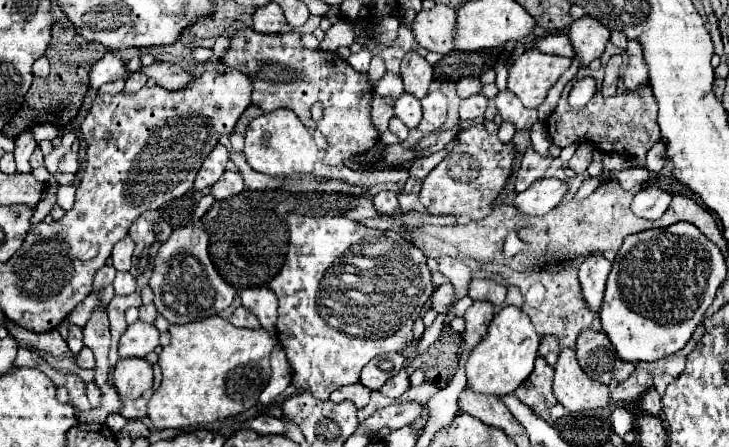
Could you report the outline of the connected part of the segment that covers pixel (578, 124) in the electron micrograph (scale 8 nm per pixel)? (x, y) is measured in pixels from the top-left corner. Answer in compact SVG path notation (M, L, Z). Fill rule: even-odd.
M609 42L609 46L605 48L603 56L601 56L601 68L597 72L593 72L591 68L579 68L577 76L567 82L565 90L563 90L563 96L559 100L559 106L555 108L555 112L545 120L545 126L547 126L547 132L551 136L551 142L557 144L559 148L565 148L567 144L571 142L579 142L579 140L589 140L593 142L601 152L617 152L625 158L631 158L635 160L633 166L645 166L645 156L647 152L653 148L653 144L657 144L661 140L660 129L657 123L658 106L655 104L655 98L653 98L653 90L651 90L651 84L643 84L639 90L631 92L627 90L623 85L622 78L617 86L617 94L611 96L611 98L603 98L601 96L601 82L603 82L603 70L605 70L605 64L607 60L613 55L626 55L626 51L613 46ZM581 78L595 78L597 82L597 92L595 96L589 100L587 106L583 108L573 108L569 106L567 102L567 96L569 96L569 90L573 88L573 84Z

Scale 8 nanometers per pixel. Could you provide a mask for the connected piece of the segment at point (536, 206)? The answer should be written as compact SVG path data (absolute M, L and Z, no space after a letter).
M539 178L525 192L519 192L515 198L515 206L529 216L541 216L551 212L561 204L567 194L567 184L557 178Z

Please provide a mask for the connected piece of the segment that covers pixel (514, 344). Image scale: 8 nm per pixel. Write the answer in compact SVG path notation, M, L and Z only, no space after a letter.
M505 306L495 314L487 328L487 336L475 346L471 352L465 368L467 368L467 384L481 394L493 394L493 396L507 396L521 386L529 374L533 372L533 362L537 358L541 336L535 332L535 326L531 324L529 316L519 310L517 306Z

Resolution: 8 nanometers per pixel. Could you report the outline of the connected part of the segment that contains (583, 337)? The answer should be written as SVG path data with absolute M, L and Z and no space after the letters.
M583 330L577 338L575 352L583 372L601 384L609 384L611 380L621 382L635 370L635 364L623 364L615 356L615 348L611 348L603 332Z

